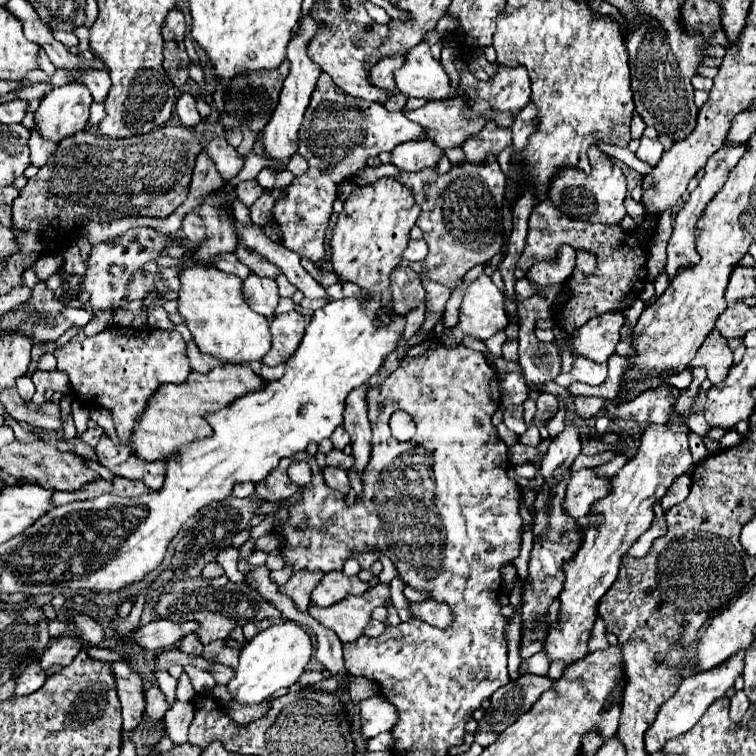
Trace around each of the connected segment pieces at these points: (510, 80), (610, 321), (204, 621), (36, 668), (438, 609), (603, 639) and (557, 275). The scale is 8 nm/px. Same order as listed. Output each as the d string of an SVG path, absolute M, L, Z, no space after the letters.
M497 65L499 73L489 81L479 81L477 91L467 91L467 97L471 97L473 111L515 111L523 109L529 103L531 95L531 83L527 69L515 67L515 69L503 69L503 65Z
M603 313L587 321L579 331L575 331L575 337L567 335L565 339L583 357L603 363L611 357L611 353L615 353L615 345L621 339L623 323L623 313Z
M227 583L225 587L205 587L203 591L167 591L161 593L155 613L161 619L171 619L173 623L185 623L195 621L199 627L195 629L195 635L203 645L215 641L215 639L227 639L227 635L237 627L245 625L249 621L259 621L265 617L281 617L281 613L269 605L255 589L241 585L241 583Z
M33 661L25 667L25 671L15 679L15 695L31 695L45 683L45 671L39 661Z
M421 601L421 603L411 603L409 611L415 619L425 621L433 627L447 627L453 619L453 613L449 609L449 605L437 603L437 601Z
M598 618L593 623L593 629L591 629L591 639L589 639L589 653L597 651L597 649L607 649L609 643L607 643L607 635L605 635L605 623L603 619Z
M563 245L559 251L559 261L555 265L545 261L535 263L527 273L527 279L541 293L551 285L561 285L563 281L567 281L571 271L573 271L573 249L569 245Z

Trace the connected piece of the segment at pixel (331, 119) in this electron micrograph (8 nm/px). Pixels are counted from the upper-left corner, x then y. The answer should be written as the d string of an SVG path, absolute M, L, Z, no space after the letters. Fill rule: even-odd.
M321 73L299 137L299 155L309 161L309 171L295 177L293 185L285 189L285 201L275 203L275 223L283 233L283 245L287 249L321 265L325 257L325 231L339 185L365 167L369 157L377 157L381 151L391 151L399 143L423 139L423 129L413 125L413 121L407 121L401 111L387 111L383 103L347 97L347 93L335 89L335 83L327 73Z

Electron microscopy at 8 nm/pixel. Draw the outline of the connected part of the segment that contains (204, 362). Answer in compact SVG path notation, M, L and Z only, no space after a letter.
M193 341L187 343L187 357L189 357L191 369L193 369L193 371L199 371L199 373L209 373L213 367L223 365L221 359L211 357L211 355L207 355L207 353L201 353Z

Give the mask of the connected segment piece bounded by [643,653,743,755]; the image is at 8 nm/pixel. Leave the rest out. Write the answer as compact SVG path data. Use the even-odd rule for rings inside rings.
M743 653L735 655L731 661L727 661L727 665L721 665L721 669L711 669L707 673L693 673L693 675L685 677L681 681L677 693L661 705L661 711L657 713L657 719L645 731L643 741L645 741L647 755L653 755L655 751L661 751L661 747L669 739L675 739L675 737L687 733L701 719L701 715L707 711L707 707L727 693L727 689L735 683L735 679L741 675L741 671L743 671Z

